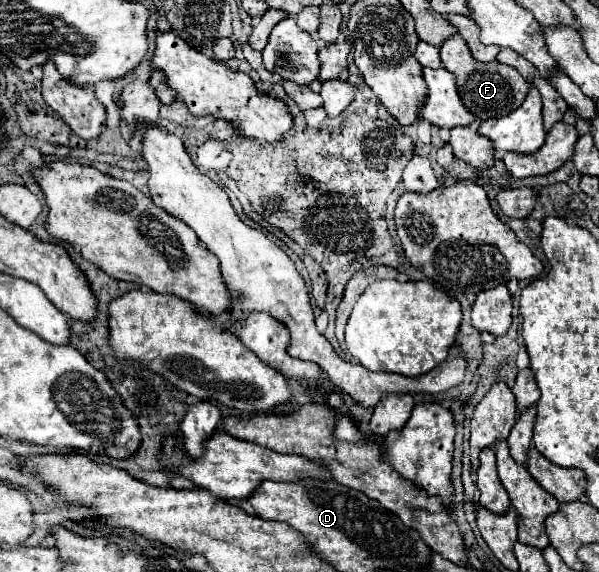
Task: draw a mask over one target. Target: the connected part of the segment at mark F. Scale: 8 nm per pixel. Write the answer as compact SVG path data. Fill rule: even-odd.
M457 33L451 39L447 39L441 47L441 63L447 71L451 71L457 77L457 87L459 87L459 95L463 105L481 121L491 119L491 117L503 117L511 111L515 111L527 97L531 83L525 81L519 71L515 71L513 67L507 67L499 61L491 61L491 63L479 63L471 57L467 43L463 41L463 37Z

